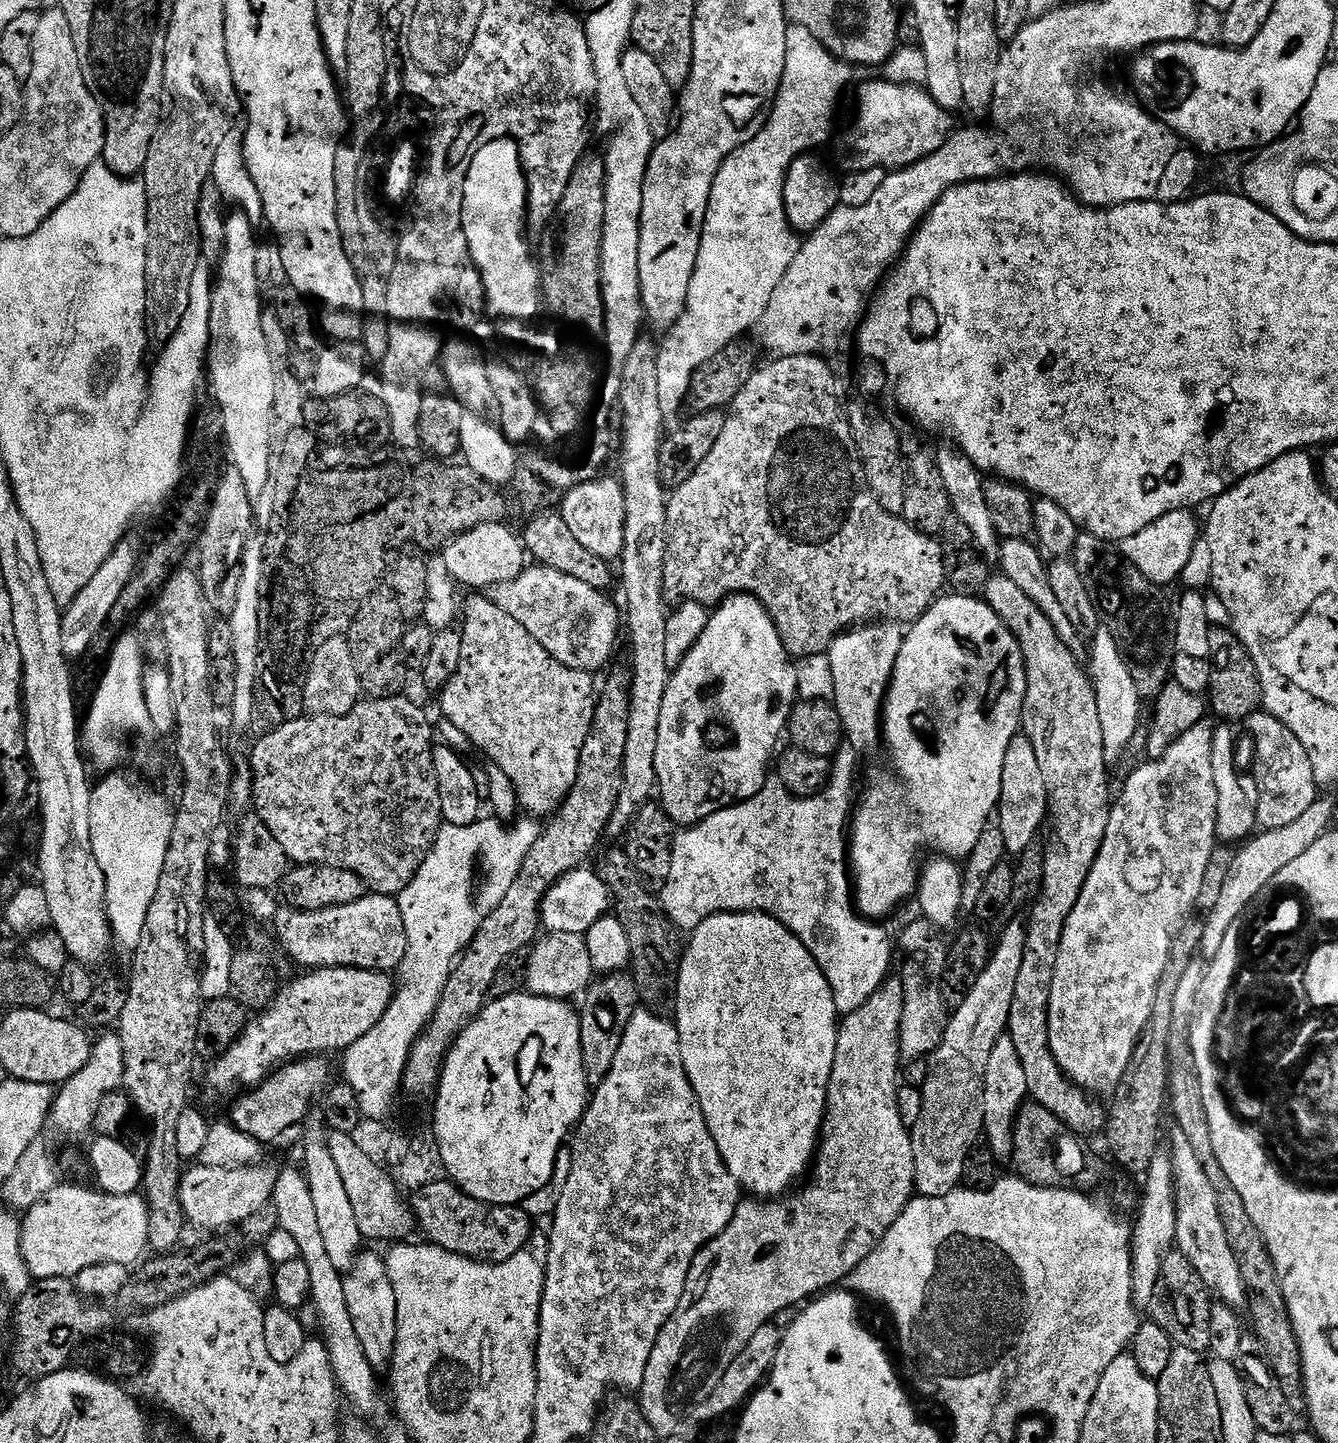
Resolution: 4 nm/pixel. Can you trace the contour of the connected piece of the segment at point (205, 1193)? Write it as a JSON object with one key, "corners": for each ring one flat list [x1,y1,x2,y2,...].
{"corners":[[197,1163,180,1177,180,1205,184,1211,184,1219,196,1228,232,1228,235,1224,244,1224,251,1216,256,1216,264,1207,272,1204,272,1196,276,1193,277,1173,263,1168,263,1163,249,1164,246,1168,211,1168]]}

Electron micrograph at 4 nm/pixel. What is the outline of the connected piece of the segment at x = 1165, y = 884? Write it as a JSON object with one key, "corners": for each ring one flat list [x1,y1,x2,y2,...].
{"corners":[[1207,719,1198,722,1198,726,1186,730,1186,734,1182,734,1182,738,1174,741,1161,756,1149,759,1149,764,1144,764,1137,772,1129,774,1124,789,1115,797,1110,822,1106,822,1106,838,1102,838,1098,858,1094,858,1094,864,1090,866,1086,886,1082,886,1082,894,1078,894,1078,902,1074,902,1074,910,1070,910,1070,918,1066,918,1066,926,1062,930,1062,938,1054,962,1054,978,1048,987,1050,1050,1065,1076,1089,1094,1100,1094,1096,1092,1111,1094,1116,1091,1118,1082,1122,1082,1122,1074,1126,1074,1126,1066,1130,1066,1134,1046,1138,1042,1146,1022,1150,1022,1150,1010,1154,1010,1158,978,1162,978,1162,970,1166,970,1172,942,1184,921,1193,915,1198,890,1202,890,1202,878,1210,866,1210,854,1218,847,1216,834,1218,786,1214,782,1214,754,1212,753,1214,728,1210,724]]}

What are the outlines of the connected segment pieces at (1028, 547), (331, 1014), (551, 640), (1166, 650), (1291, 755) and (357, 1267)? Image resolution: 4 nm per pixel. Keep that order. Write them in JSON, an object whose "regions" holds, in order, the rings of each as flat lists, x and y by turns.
{"regions":[[[955,446,947,447,935,449,934,455,938,462,938,471,942,473,942,482,946,485,946,494,950,494,955,519,962,521,970,530,972,540,979,548,985,561,993,562,992,560,996,560,1000,556,999,571,1006,578,1010,578,1010,582,1017,583,1033,599,1038,606,1038,610,1042,610,1042,614,1046,614,1046,618,1050,618,1054,630,1058,630,1058,638,1062,638,1062,642,1066,642,1066,646,1070,646,1072,652,1083,653,1086,648,1085,641,1082,639,1080,632,1074,630,1070,618,1066,618,1066,610,1062,610,1058,597,1054,595,1054,589,1050,587,1048,564,1046,560,1043,560,1045,557,1042,555,1041,549,1031,539,1005,539,1002,543,1001,537,996,535,994,518,990,518,990,506,986,506,985,477,980,469,974,466,974,462,970,462,970,458,966,458,966,454,959,448]],[[313,968,303,974,285,988,283,985,272,1003,249,1019,243,1036,211,1061,208,1088,214,1095,231,1097,237,1090,255,1088,281,1062,293,1058,328,1054,324,1052,343,1053,362,1034,378,1026,398,987,389,973,361,968]],[[543,566,525,567,518,578,494,585,490,598,514,622,530,630,534,638,562,666,595,673,612,656,616,648,616,631,622,628,622,612,607,600,605,593,586,586,579,578]],[[1081,531,1070,558,1078,566,1086,586,1094,590,1097,605,1106,617,1106,626,1114,634,1114,642,1118,642,1118,650,1122,650,1124,660,1130,666,1130,674,1134,674,1134,686,1138,686,1141,697,1159,697,1160,691,1172,680,1172,653,1176,646,1174,612,1170,600,1168,604,1167,598,1160,593,1163,592,1161,585,1150,582,1134,565,1128,563,1119,547,1089,532]],[[1257,710,1247,716,1244,727,1252,734,1254,744,1254,769,1252,775,1259,788,1256,807,1257,825,1268,831,1294,822,1314,804,1320,796,1320,785,1316,781,1310,756,1302,747,1302,742,1280,719,1268,712]],[[361,1251,353,1266,343,1273,346,1306,350,1309,350,1318,354,1318,354,1334,366,1350,370,1366,377,1370,387,1369,392,1362,398,1334,398,1298,390,1282,388,1262,376,1252]]]}

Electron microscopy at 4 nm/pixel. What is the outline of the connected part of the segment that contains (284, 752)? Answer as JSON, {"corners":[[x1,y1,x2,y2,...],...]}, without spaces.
{"corners":[[404,694,381,695,379,698,364,698,350,710,350,714,341,716,314,716,305,714,299,720,287,720,284,724,275,725,252,748,250,763,252,765,252,803,255,815,270,826,278,846,293,865,325,864,342,870,350,870,350,874,358,874,362,878,365,889,378,896,399,897,402,890,416,876,416,871,436,845,436,835,444,823,442,814,442,798,438,798,438,778,434,774,434,754,432,749,432,724,428,716,412,700,407,700]]}

